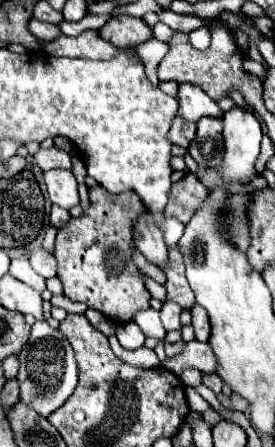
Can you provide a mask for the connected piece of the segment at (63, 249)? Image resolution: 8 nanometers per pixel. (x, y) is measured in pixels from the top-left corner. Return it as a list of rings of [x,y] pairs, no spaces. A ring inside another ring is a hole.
[[[94,185],[94,187],[90,187],[90,207],[88,207],[86,215],[78,217],[78,219],[70,219],[66,223],[66,227],[62,227],[56,235],[54,257],[58,263],[58,277],[62,281],[64,295],[72,301],[84,303],[90,309],[104,313],[114,323],[134,321],[134,315],[138,311],[150,307],[150,293],[144,287],[142,273],[132,263],[132,247],[134,247],[132,227],[134,227],[136,217],[142,215],[142,211],[144,211],[144,203],[134,191],[124,191],[120,195],[114,195],[100,185]]]

